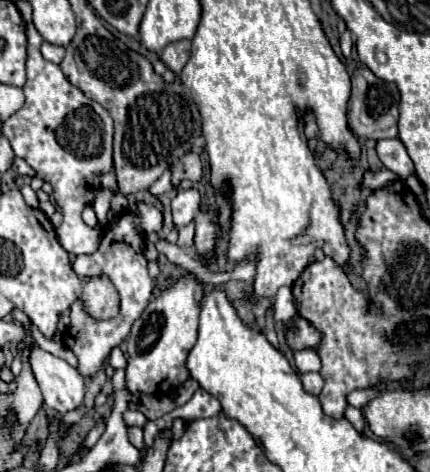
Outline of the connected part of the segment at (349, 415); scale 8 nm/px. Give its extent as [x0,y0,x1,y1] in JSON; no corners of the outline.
[346,407,364,437]

